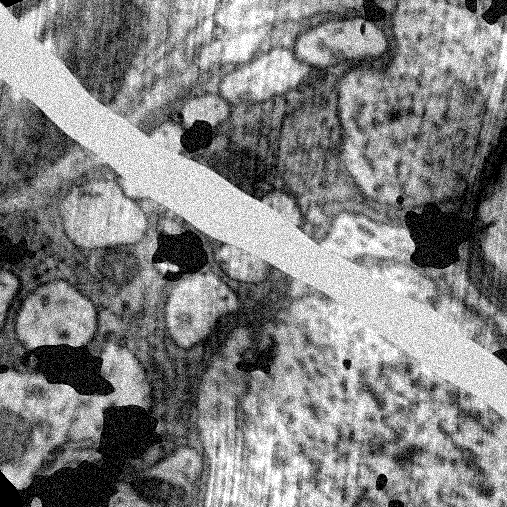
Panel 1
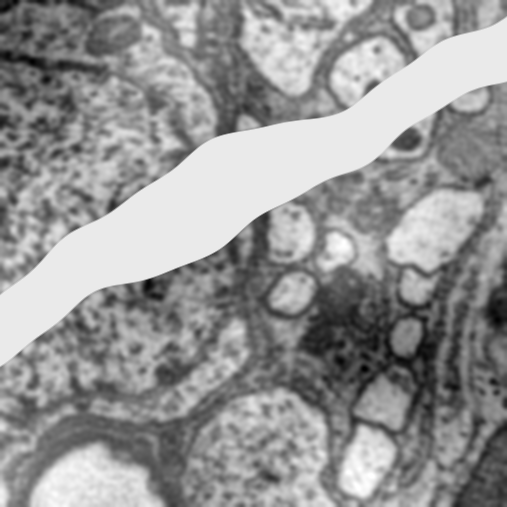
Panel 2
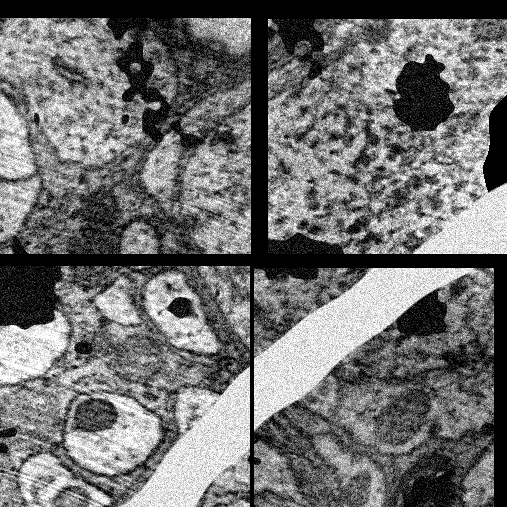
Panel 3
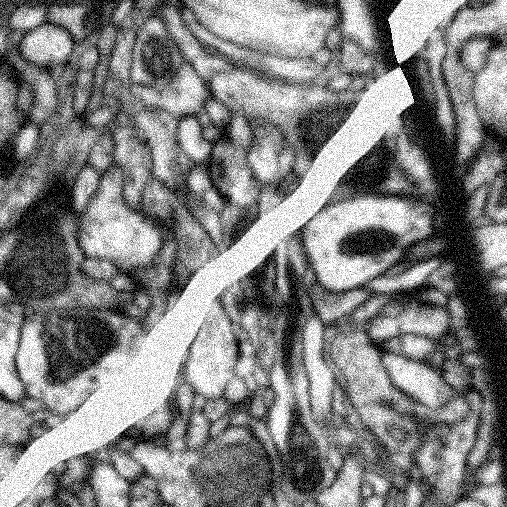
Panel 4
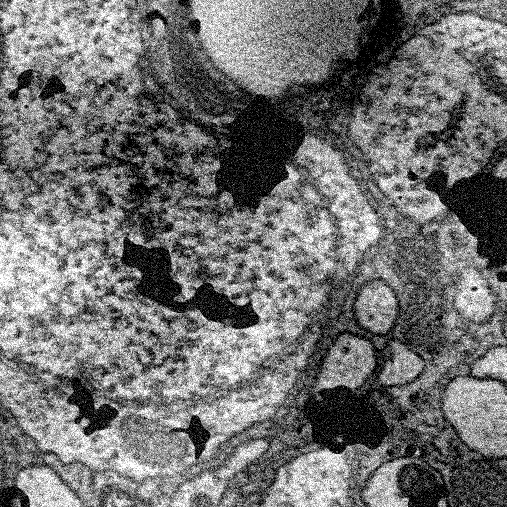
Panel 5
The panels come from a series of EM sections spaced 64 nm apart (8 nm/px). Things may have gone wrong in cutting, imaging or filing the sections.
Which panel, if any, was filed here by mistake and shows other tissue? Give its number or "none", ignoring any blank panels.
4

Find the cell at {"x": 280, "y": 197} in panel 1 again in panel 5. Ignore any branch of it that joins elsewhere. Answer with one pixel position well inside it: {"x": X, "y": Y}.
{"x": 377, "y": 303}

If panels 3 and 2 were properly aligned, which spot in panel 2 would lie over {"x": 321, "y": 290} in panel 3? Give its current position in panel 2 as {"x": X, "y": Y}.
{"x": 114, "y": 117}

